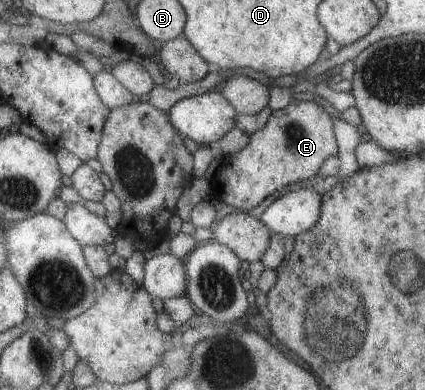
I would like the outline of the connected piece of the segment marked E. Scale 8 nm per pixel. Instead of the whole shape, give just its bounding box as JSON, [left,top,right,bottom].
[210,100,336,212]

